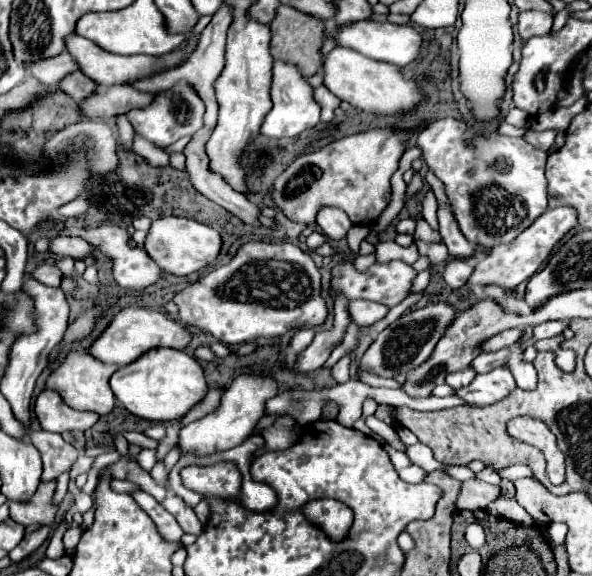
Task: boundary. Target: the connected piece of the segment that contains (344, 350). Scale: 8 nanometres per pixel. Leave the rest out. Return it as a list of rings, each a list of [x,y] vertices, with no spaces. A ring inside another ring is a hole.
[[[352,322],[352,328],[350,330],[346,330],[346,336],[344,336],[344,340],[342,340],[342,346],[338,346],[332,354],[330,354],[330,358],[328,358],[328,362],[324,362],[322,364],[322,368],[330,368],[332,364],[336,364],[342,356],[346,356],[346,354],[352,354],[352,350],[354,350],[354,346],[356,346],[356,336],[358,336],[358,326],[354,326],[354,322]]]

